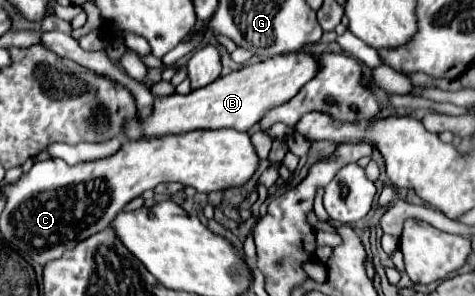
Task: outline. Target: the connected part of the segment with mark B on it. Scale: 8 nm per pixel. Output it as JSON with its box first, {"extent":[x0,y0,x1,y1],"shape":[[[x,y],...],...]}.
{"extent":[124,51,320,139],"shape":[[[294,51],[278,57],[270,57],[262,63],[246,65],[240,71],[228,73],[226,77],[218,77],[208,87],[194,89],[188,95],[170,95],[162,99],[154,99],[154,111],[146,121],[130,119],[126,123],[124,135],[128,139],[140,139],[144,135],[168,135],[168,133],[188,133],[196,129],[236,129],[250,131],[272,107],[278,107],[292,99],[304,83],[314,79],[316,71],[320,71],[320,61],[316,55],[306,51]]]}

